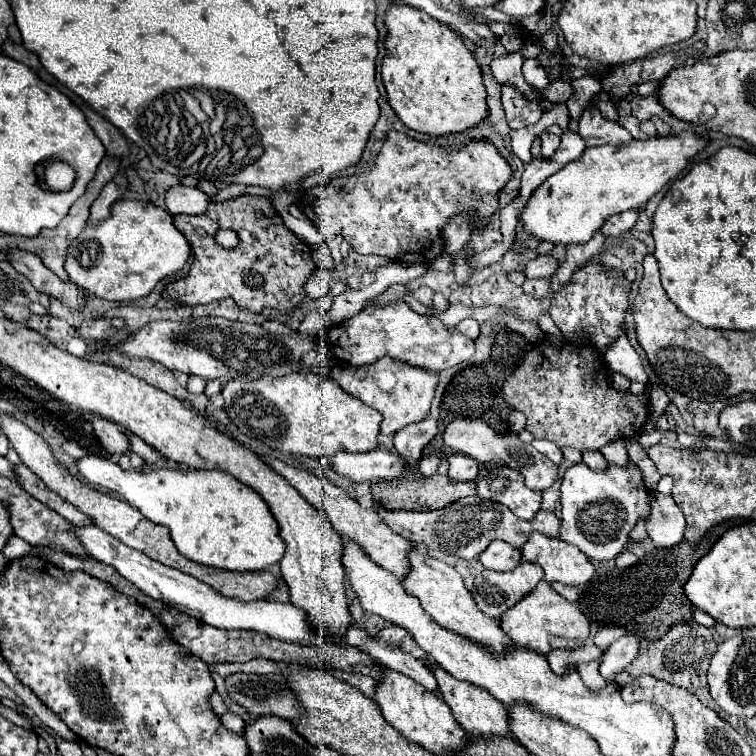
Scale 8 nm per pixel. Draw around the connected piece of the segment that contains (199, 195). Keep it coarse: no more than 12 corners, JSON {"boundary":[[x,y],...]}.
{"boundary":[[175,185],[165,193],[171,215],[199,215],[213,197]]}

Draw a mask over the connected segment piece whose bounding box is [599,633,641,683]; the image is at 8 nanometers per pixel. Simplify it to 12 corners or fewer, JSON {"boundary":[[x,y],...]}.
{"boundary":[[625,635],[605,653],[599,673],[615,683],[621,669],[635,659],[641,637]]}

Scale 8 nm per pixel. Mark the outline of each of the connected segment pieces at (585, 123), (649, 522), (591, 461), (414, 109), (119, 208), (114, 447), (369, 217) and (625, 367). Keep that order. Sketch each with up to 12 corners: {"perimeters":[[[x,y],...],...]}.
{"perimeters":[[[587,105],[577,123],[587,147],[627,145],[619,121]],[[651,493],[645,519],[655,547],[683,541],[685,517],[671,495]],[[585,451],[583,461],[589,469],[607,469],[599,451]],[[393,1],[381,77],[413,131],[447,135],[487,115],[463,39]],[[119,199],[71,243],[73,283],[119,303],[181,271],[191,247],[151,201]],[[81,413],[111,457],[131,451],[121,425]],[[389,131],[375,165],[305,191],[327,241],[429,263],[445,221],[497,209],[489,141]],[[625,335],[605,351],[609,371],[633,381],[629,391],[645,395],[645,375],[637,351]]]}

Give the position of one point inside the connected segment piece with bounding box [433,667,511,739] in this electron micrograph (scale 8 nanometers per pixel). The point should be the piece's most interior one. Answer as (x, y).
(478, 713)

